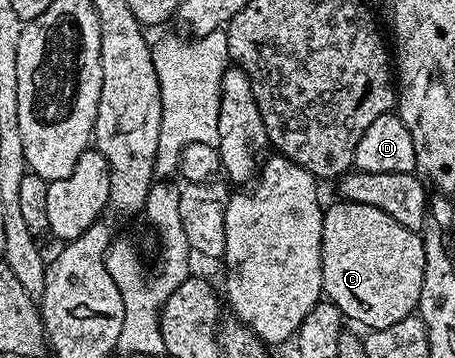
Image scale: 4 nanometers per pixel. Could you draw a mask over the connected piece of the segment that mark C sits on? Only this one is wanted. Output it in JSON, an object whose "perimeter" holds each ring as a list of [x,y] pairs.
{"perimeter":[[[336,199],[332,206],[325,208],[322,223],[323,296],[333,301],[349,322],[357,321],[368,331],[390,327],[398,319],[413,316],[420,304],[422,279],[426,275],[425,238],[420,236],[417,230],[402,227],[386,211],[378,211],[378,207]]]}

